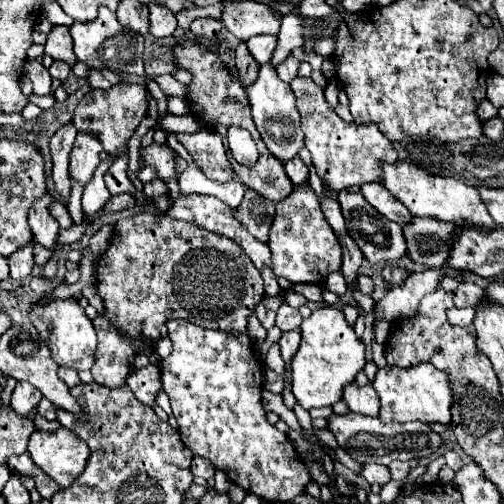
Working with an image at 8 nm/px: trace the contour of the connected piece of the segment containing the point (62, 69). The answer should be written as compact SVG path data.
M53 61L53 65L49 67L49 73L51 73L51 77L65 81L69 77L69 73L71 73L71 67L65 61Z

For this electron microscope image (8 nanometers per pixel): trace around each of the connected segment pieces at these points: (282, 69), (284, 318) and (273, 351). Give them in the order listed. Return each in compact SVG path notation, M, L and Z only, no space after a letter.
M287 57L283 63L277 65L277 75L281 81L285 83L291 83L295 77L297 77L297 69L299 69L299 61L295 57Z
M281 305L281 309L277 311L277 327L285 333L285 331L295 331L301 325L301 313L289 305Z
M278 343L272 345L266 354L265 365L277 374L281 375L283 378L285 377L285 363L282 360Z

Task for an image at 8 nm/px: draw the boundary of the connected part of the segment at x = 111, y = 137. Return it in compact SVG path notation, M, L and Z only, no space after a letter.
M119 83L111 89L91 89L77 105L73 113L73 123L77 131L93 133L101 141L103 149L107 153L115 153L119 147L127 145L133 137L135 129L139 127L141 119L147 113L147 97L145 97L145 85L129 85Z

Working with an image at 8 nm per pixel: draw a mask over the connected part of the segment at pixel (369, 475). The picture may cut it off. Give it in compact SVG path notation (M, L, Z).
M377 463L363 465L361 475L363 475L371 485L385 485L385 483L391 481L391 471L389 471L389 467L377 465Z

